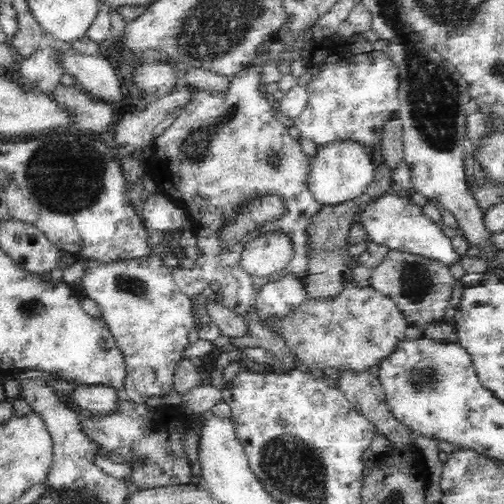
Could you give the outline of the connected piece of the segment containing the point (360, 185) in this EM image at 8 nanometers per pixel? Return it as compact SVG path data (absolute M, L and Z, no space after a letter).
M350 139L320 145L311 163L309 188L322 205L340 205L362 197L375 174L371 149Z

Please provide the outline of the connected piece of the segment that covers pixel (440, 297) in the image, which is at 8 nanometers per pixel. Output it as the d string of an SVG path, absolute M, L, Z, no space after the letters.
M389 249L385 257L369 269L369 286L392 299L409 326L420 332L424 332L426 326L444 321L455 282L447 264L403 250Z

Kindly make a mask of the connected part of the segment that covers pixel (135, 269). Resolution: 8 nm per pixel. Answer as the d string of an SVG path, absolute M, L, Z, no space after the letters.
M160 254L131 259L118 259L102 262L93 258L76 257L84 264L81 276L84 294L94 300L100 308L102 318L116 339L116 346L126 359L126 378L124 396L134 402L146 402L152 396L165 397L173 388L173 378L178 363L183 359L182 350L186 350L194 337L193 321L195 310L193 300L180 290L174 280L173 268L166 266Z

